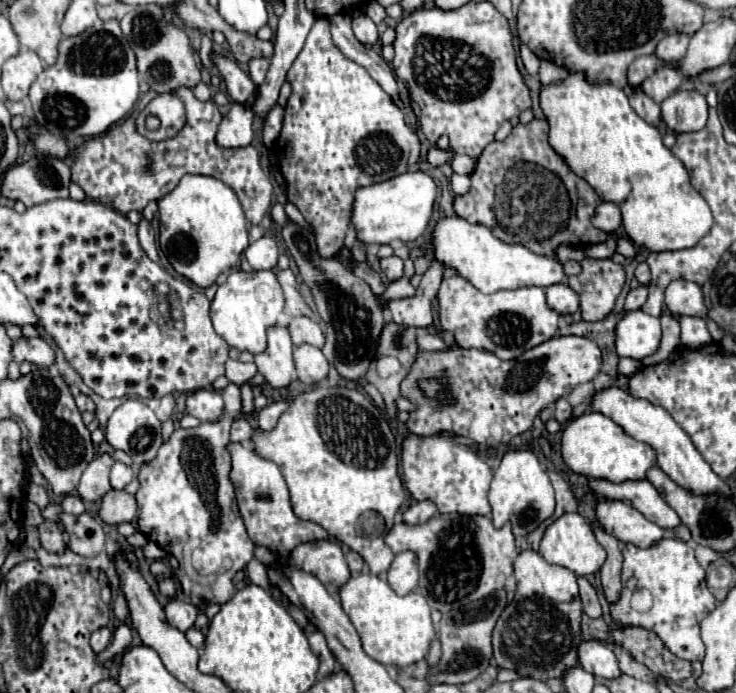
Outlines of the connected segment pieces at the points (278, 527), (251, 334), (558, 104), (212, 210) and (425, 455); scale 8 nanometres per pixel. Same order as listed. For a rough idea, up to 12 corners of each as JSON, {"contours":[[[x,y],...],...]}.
{"contours":[[[229,444],[231,480],[253,544],[289,554],[315,540],[279,466]],[[233,270],[211,302],[215,332],[261,354],[285,306],[275,270]],[[543,86],[549,144],[651,252],[711,210],[621,88]],[[185,176],[159,200],[161,250],[199,288],[247,248],[237,194]],[[407,434],[411,496],[489,516],[491,468],[457,434]]]}

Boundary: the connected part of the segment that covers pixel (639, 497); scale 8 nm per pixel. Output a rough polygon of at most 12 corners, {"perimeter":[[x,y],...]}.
{"perimeter":[[591,480],[599,498],[621,500],[669,532],[677,512],[649,480]]}

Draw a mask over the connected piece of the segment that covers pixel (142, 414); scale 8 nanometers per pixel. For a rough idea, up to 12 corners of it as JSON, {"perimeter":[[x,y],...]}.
{"perimeter":[[139,398],[109,418],[105,438],[135,466],[155,460],[161,422]]}

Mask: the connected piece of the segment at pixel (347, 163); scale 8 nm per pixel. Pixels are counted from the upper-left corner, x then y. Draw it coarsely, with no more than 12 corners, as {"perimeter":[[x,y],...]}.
{"perimeter":[[319,18],[273,154],[321,256],[419,138]]}

